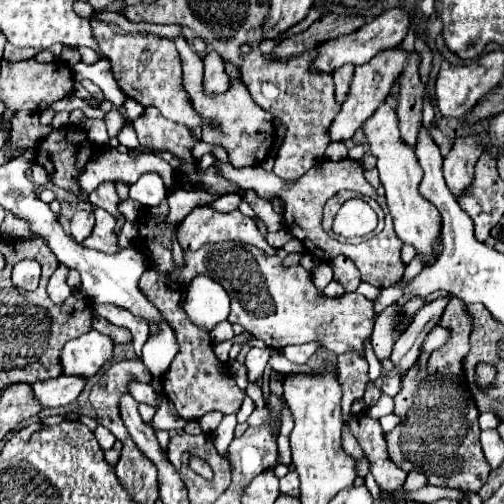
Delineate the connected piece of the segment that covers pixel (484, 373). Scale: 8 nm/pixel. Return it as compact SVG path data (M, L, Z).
M478 364L478 384L482 386L482 390L490 384L490 380L494 380L494 376L496 376L496 370L490 366L490 364Z

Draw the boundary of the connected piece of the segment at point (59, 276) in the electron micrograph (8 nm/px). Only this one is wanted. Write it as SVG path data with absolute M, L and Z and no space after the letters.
M60 264L48 282L48 296L54 304L64 304L64 300L72 294L72 288L66 284L66 274L68 274L66 270L68 268Z

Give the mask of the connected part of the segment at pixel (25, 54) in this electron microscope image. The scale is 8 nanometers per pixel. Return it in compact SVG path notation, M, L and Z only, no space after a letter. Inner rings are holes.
M6 44L4 48L4 58L10 60L10 62L18 62L18 60L26 60L26 58L34 58L40 50L36 48L30 48L30 50L22 50L22 48L16 48L12 44Z

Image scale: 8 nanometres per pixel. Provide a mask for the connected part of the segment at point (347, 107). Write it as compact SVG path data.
M386 50L386 52L380 52L378 56L374 56L368 64L362 64L356 68L354 72L354 80L350 84L350 92L348 92L348 98L346 102L342 104L338 116L332 120L330 124L330 142L344 142L348 138L354 136L354 132L378 110L378 106L384 102L384 98L388 96L392 84L398 80L398 76L402 74L404 70L404 62L408 58L408 52L404 50Z

